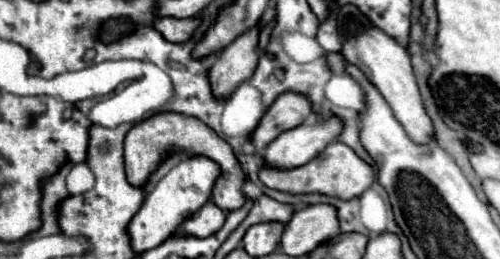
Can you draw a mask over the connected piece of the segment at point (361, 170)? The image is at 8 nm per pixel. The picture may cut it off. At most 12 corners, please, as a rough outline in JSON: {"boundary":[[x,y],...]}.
{"boundary":[[333,141],[307,165],[263,165],[259,179],[287,193],[359,197],[375,181],[349,145]]}

